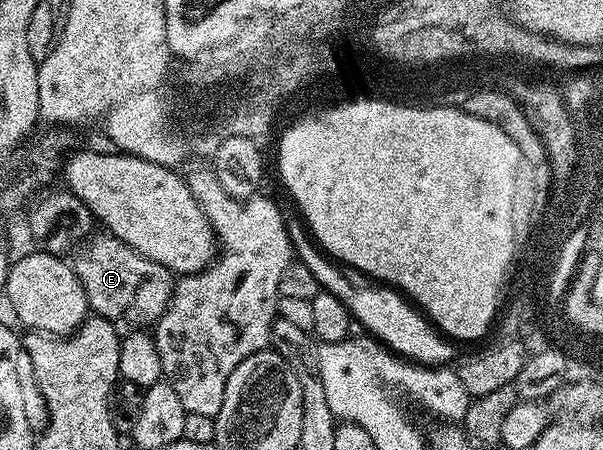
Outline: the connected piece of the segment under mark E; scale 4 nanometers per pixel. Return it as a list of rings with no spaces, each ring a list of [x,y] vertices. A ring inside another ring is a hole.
[[[98,235],[89,238],[75,252],[77,255],[76,259],[74,258],[76,276],[78,281],[82,281],[82,289],[88,298],[91,314],[113,321],[125,319],[126,322],[132,323],[128,325],[155,324],[172,299],[173,272],[150,261],[142,253],[130,249],[130,245],[112,235]]]

